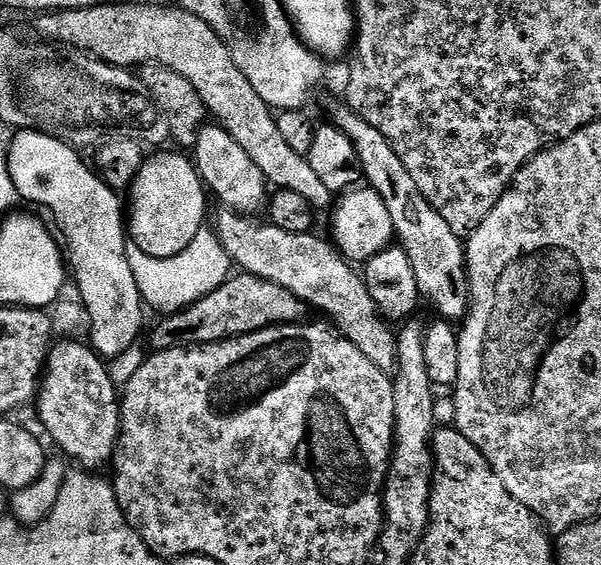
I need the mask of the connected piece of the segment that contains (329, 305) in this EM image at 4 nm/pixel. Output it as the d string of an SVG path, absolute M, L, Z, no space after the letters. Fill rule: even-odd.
M223 209L216 231L233 263L243 273L262 277L296 294L307 307L324 312L347 340L382 372L390 374L398 365L397 335L379 315L365 279L331 242L314 232L293 234L269 222L259 225L253 217Z

